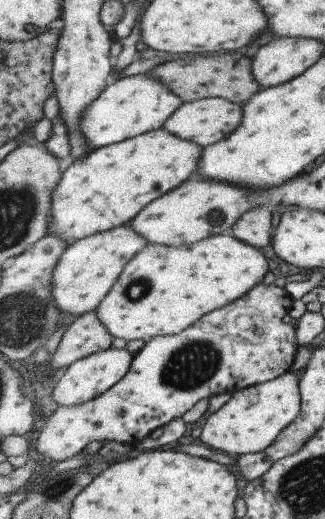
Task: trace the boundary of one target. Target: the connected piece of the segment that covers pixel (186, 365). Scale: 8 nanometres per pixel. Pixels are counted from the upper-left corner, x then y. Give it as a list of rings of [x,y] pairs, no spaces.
[[[272,283],[268,286],[258,284],[245,297],[209,312],[184,332],[152,338],[135,355],[128,374],[102,396],[86,404],[58,406],[47,418],[44,428],[40,430],[36,440],[36,450],[54,462],[65,462],[76,454],[84,454],[86,447],[94,441],[115,440],[122,444],[140,447],[147,443],[148,436],[154,430],[166,426],[176,418],[182,418],[200,400],[224,392],[244,390],[286,374],[294,364],[298,347],[296,325],[284,322],[284,316],[292,308],[292,301],[292,296],[276,284]]]

